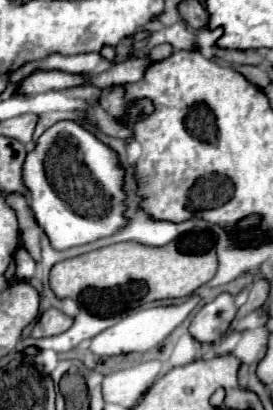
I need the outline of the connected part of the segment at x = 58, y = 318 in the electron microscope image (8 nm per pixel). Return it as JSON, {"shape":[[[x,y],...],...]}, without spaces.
{"shape":[[[49,308],[49,310],[45,310],[45,312],[41,314],[41,318],[39,318],[39,322],[35,324],[31,336],[33,336],[33,338],[57,336],[57,334],[69,330],[71,324],[73,324],[73,318],[71,318],[71,316],[63,314],[63,312],[57,310],[57,308]]]}

